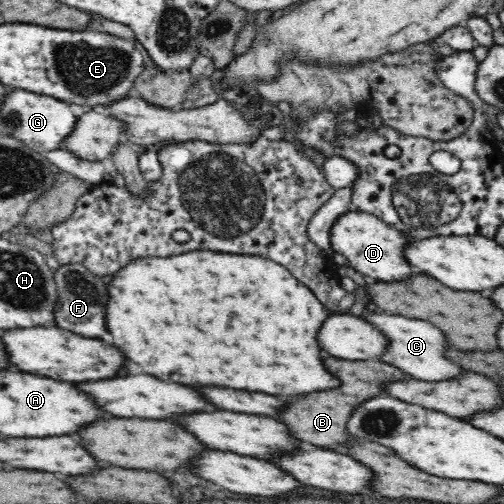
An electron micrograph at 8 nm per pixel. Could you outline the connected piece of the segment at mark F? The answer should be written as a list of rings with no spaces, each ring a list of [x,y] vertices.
[[[68,263],[59,266],[54,274],[58,283],[58,308],[56,308],[56,324],[80,336],[100,338],[108,332],[106,310],[110,304],[110,284],[102,275],[94,273],[82,263]]]

